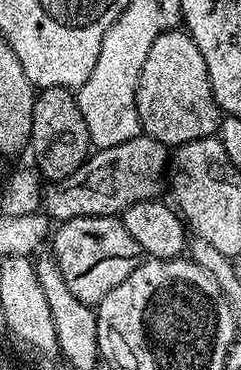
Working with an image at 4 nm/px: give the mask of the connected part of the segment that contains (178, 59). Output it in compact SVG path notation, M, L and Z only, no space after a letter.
M183 28L168 29L150 47L138 79L136 106L141 130L167 147L185 145L217 132L222 114L206 75L206 59Z

